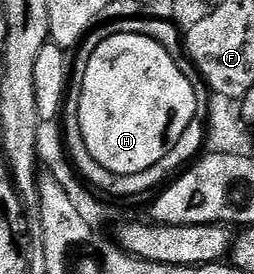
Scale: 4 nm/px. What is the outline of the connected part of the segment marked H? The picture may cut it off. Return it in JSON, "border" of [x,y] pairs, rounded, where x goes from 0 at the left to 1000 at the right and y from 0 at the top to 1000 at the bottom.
{"border":[[[445,128],[445,142],[413,142],[382,186],[366,186],[366,215],[350,215],[350,245],[335,245],[335,288],[311,350],[311,445],[319,493],[335,507],[335,536],[350,536],[350,566],[461,639],[539,639],[555,624],[587,624],[728,493],[744,449],[760,449],[776,405],[776,347],[768,321],[713,274],[713,245],[681,230],[681,201],[634,172],[602,142],[571,128]]]}

